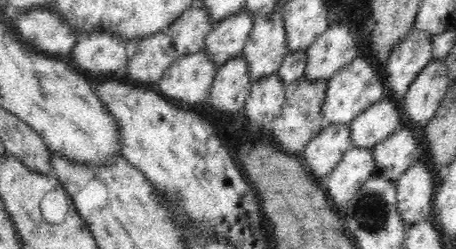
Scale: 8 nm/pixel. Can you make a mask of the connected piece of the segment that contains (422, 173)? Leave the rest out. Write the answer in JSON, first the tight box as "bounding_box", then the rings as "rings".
{"bounding_box":[396,159,435,230],"rings":[[[419,159],[397,178],[396,206],[406,230],[422,219],[433,220],[435,179],[429,168]]]}

